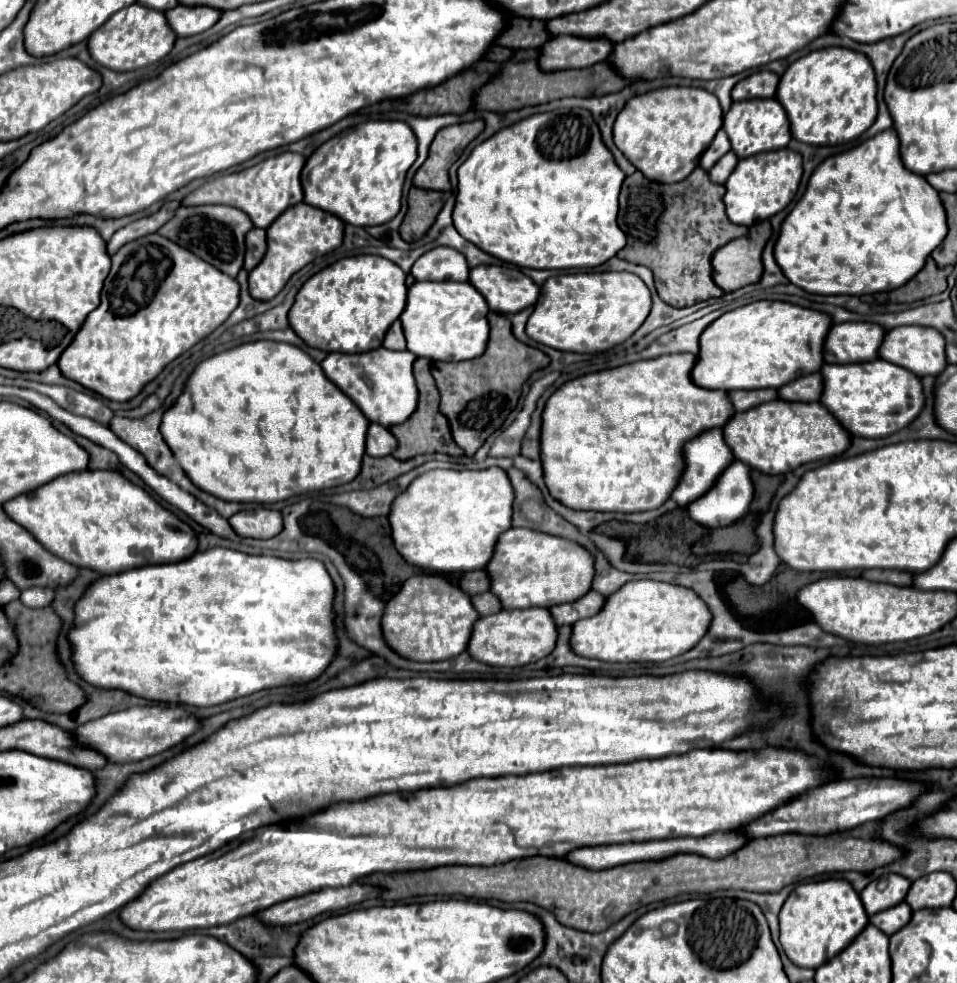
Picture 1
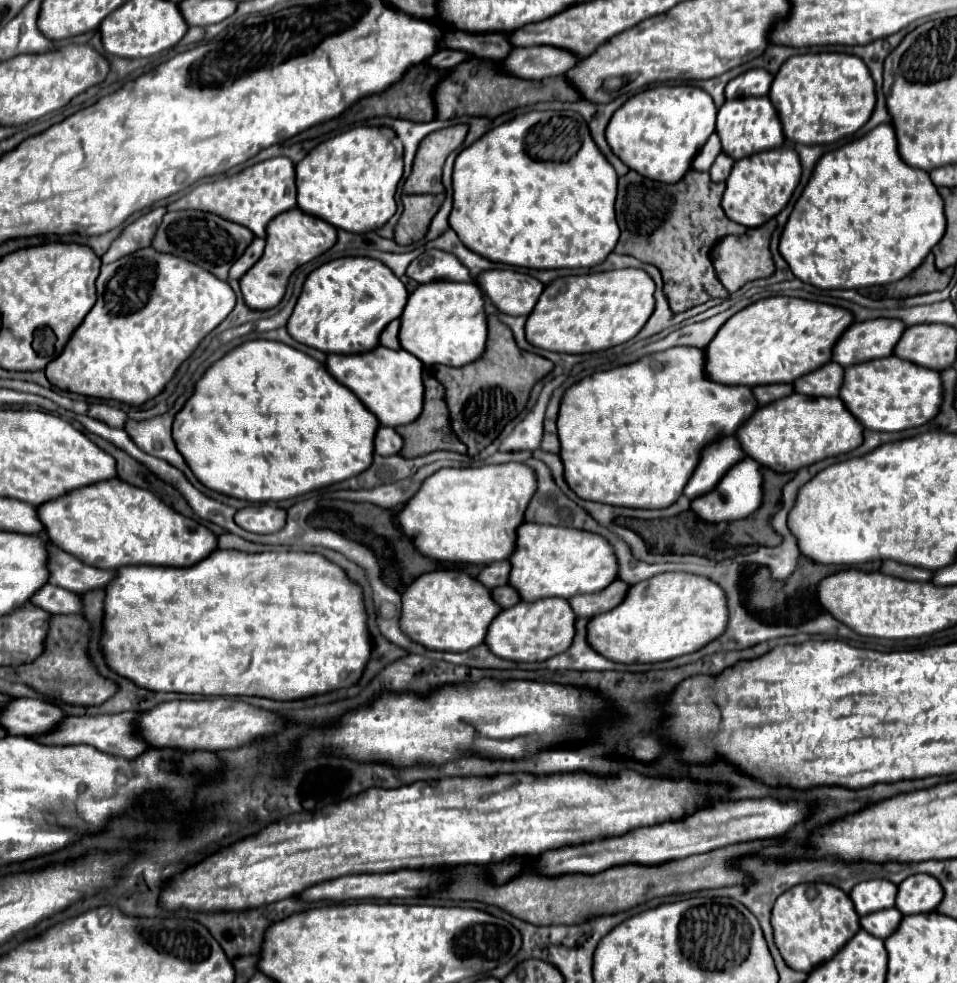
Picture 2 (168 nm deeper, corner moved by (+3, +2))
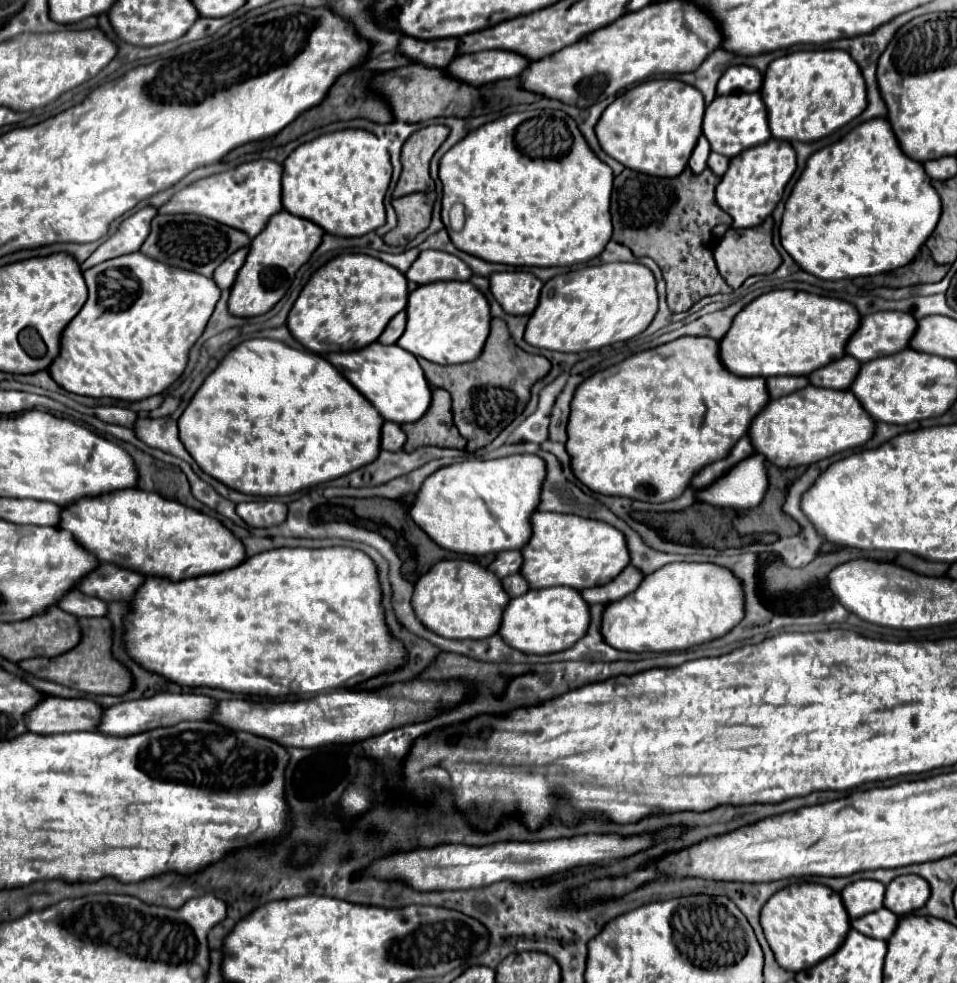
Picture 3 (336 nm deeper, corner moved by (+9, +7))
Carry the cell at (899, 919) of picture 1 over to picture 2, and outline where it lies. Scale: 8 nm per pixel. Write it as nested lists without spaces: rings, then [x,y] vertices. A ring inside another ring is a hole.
[[[887,908],[887,910],[879,910],[875,914],[863,916],[861,928],[867,930],[869,934],[873,934],[873,936],[885,940],[887,936],[891,936],[897,930],[901,918],[903,918],[903,914],[899,914],[897,908]]]

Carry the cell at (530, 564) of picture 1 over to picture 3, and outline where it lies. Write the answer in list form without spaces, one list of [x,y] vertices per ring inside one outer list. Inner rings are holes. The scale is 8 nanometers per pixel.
[[[537,511],[531,517],[531,525],[533,525],[533,537],[521,549],[523,559],[525,559],[525,563],[521,567],[521,575],[529,581],[531,589],[565,585],[565,587],[573,587],[577,591],[579,589],[583,591],[583,589],[589,589],[589,587],[605,585],[605,583],[613,581],[629,565],[629,561],[631,561],[625,535],[619,529],[611,527],[609,523],[603,523],[603,521],[597,521],[597,519],[585,519],[585,517],[579,517],[579,515]]]

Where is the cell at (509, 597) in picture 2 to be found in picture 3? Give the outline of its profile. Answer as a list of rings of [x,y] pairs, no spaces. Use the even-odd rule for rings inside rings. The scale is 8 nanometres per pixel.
[[[519,573],[505,577],[505,579],[503,579],[503,587],[505,587],[505,591],[507,591],[511,597],[519,597],[519,595],[523,595],[523,593],[527,593],[527,591],[531,589],[529,583],[527,583]]]

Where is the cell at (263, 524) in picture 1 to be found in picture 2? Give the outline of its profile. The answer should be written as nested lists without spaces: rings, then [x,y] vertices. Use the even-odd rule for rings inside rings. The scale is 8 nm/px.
[[[255,504],[255,506],[241,508],[235,514],[235,522],[247,532],[273,534],[285,526],[285,516],[287,514],[283,508],[275,508],[275,506],[267,506],[267,504]]]

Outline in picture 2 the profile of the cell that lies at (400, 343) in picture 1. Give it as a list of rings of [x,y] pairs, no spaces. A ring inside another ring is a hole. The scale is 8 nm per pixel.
[[[393,320],[381,334],[381,346],[391,348],[391,350],[399,350],[399,320]]]

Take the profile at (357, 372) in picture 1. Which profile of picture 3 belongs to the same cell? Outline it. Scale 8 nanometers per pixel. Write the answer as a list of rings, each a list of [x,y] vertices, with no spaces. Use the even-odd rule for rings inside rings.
[[[375,341],[359,351],[329,353],[325,359],[333,363],[345,375],[345,379],[375,405],[385,421],[395,421],[399,425],[419,421],[429,409],[431,387],[423,375],[423,369],[417,357],[399,345],[381,345]]]

